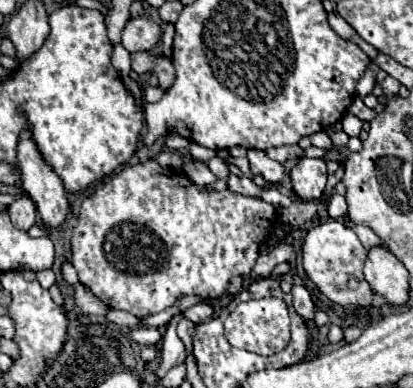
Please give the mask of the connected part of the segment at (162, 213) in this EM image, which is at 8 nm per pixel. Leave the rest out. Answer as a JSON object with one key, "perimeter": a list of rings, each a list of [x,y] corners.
{"perimeter":[[[146,160],[124,168],[82,202],[78,224],[70,238],[72,266],[80,282],[104,304],[146,318],[172,306],[180,294],[198,294],[204,298],[220,296],[234,276],[248,274],[246,268],[254,266],[258,246],[276,220],[272,204],[260,198],[248,198],[230,190],[206,194],[186,176],[174,170],[170,174],[158,162]]]}

